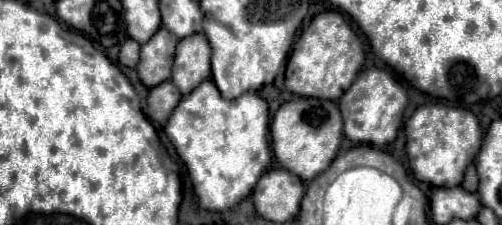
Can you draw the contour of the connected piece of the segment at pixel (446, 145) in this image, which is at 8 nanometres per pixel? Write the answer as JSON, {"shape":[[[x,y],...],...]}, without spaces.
{"shape":[[[439,103],[421,105],[405,123],[407,157],[415,179],[431,183],[435,187],[457,187],[463,181],[465,169],[473,163],[481,147],[481,127],[477,117],[459,107],[447,107]]]}

